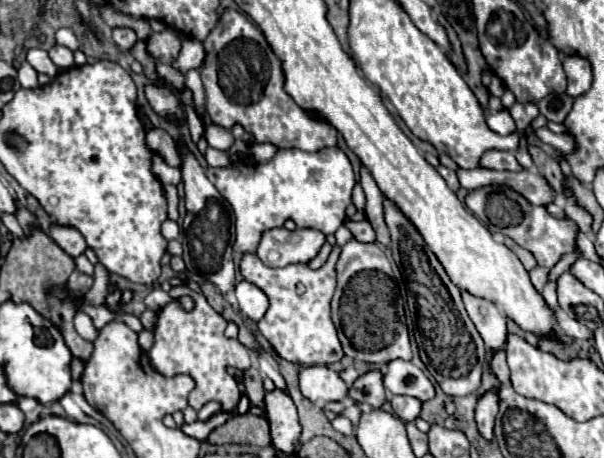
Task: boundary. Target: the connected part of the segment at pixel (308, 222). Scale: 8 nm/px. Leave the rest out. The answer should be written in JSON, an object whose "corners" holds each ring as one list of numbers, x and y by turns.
{"corners":[[327,147,315,153,307,153,301,149,279,149,267,163,257,163,255,159,241,159,227,167,209,167,207,179,217,187,217,191,229,201,235,213,235,243,233,251,255,253,261,241,261,235,269,229,283,227,287,219,293,219,299,229,317,229,325,235,337,231,337,227,345,221,345,209,351,203,351,189,355,185,355,173,347,159,347,155,339,147]]}

